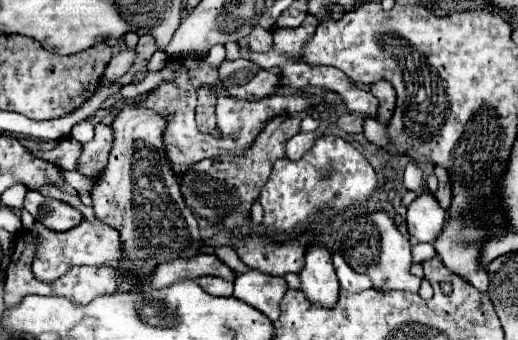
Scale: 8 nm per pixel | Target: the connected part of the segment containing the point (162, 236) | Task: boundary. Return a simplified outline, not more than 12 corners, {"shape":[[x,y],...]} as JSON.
{"shape":[[138,99],[112,123],[92,189],[122,233],[126,269],[194,257],[198,221]]}

